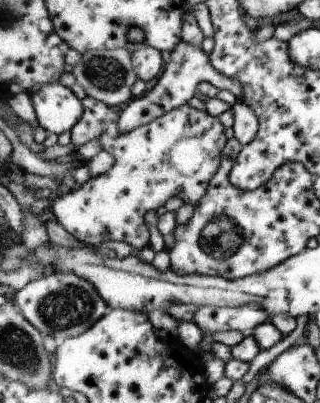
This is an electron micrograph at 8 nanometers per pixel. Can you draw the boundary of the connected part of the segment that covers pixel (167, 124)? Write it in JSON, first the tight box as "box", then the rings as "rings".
{"box":[50,96,228,250],"rings":[[[89,96],[83,102],[84,116],[71,131],[72,142],[78,148],[89,140],[99,138],[103,149],[114,157],[114,164],[106,173],[89,179],[80,189],[63,190],[54,195],[50,209],[59,224],[82,244],[95,247],[105,241],[124,241],[132,248],[143,250],[149,245],[149,228],[145,222],[145,214],[149,210],[156,211],[174,197],[180,197],[185,204],[197,208],[207,196],[211,180],[221,168],[223,151],[228,141],[225,128],[218,117],[206,110],[183,105],[132,132],[123,133],[119,129],[122,108],[109,107],[104,101]]]}

